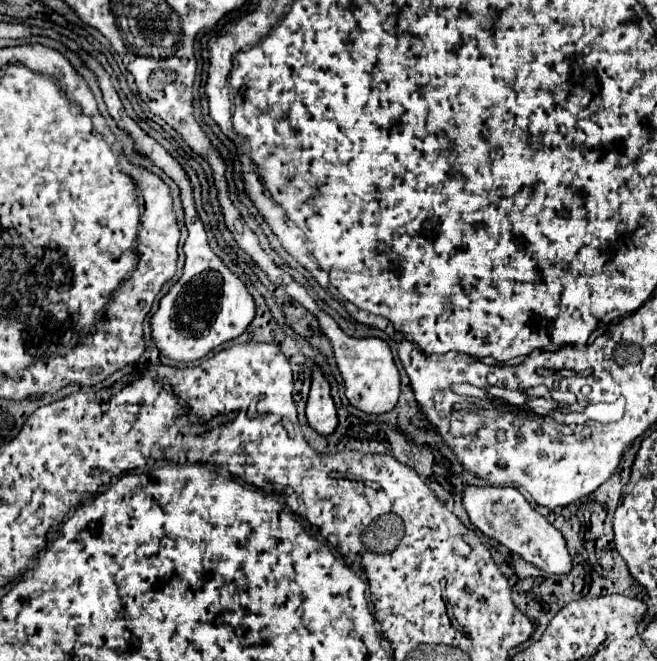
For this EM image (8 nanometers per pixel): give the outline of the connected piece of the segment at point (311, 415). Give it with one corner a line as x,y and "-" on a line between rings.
314,369
312,373
312,389
306,403
306,419
308,419
308,425
324,437
332,435
338,425
336,407
330,395
330,385
324,379
320,369

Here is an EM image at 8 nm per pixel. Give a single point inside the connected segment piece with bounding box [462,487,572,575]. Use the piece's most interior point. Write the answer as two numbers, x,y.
502,513

